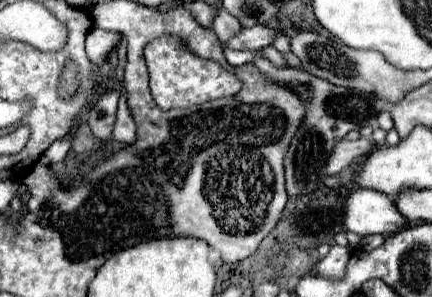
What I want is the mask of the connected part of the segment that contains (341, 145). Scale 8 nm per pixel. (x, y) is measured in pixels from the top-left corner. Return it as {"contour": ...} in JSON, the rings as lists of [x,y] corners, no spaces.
{"contour":[[[360,137],[358,141],[340,139],[340,141],[334,145],[334,149],[332,149],[332,153],[330,153],[330,159],[326,161],[326,175],[336,175],[336,173],[340,173],[344,167],[352,165],[352,161],[362,159],[370,149],[372,149],[370,139],[364,139],[364,137]]]}

